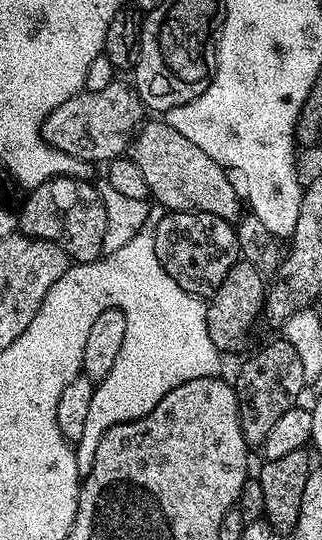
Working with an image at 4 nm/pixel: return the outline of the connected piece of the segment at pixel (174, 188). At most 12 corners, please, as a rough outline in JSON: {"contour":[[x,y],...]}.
{"contour":[[164,119],[127,149],[166,210],[230,222],[243,200],[226,169]]}

